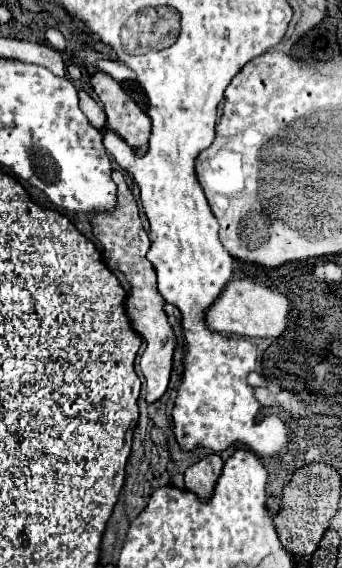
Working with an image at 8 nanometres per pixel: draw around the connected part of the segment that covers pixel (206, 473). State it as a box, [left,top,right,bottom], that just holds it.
[184,454,224,498]

